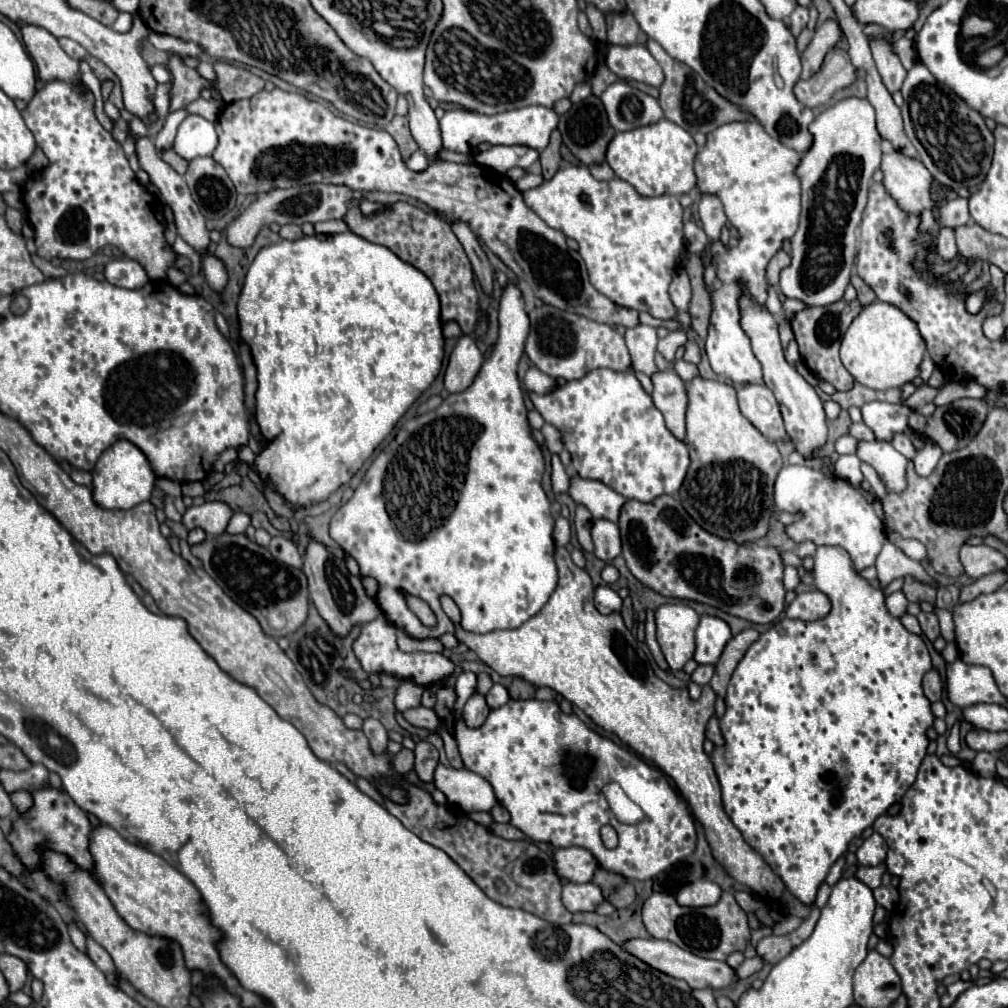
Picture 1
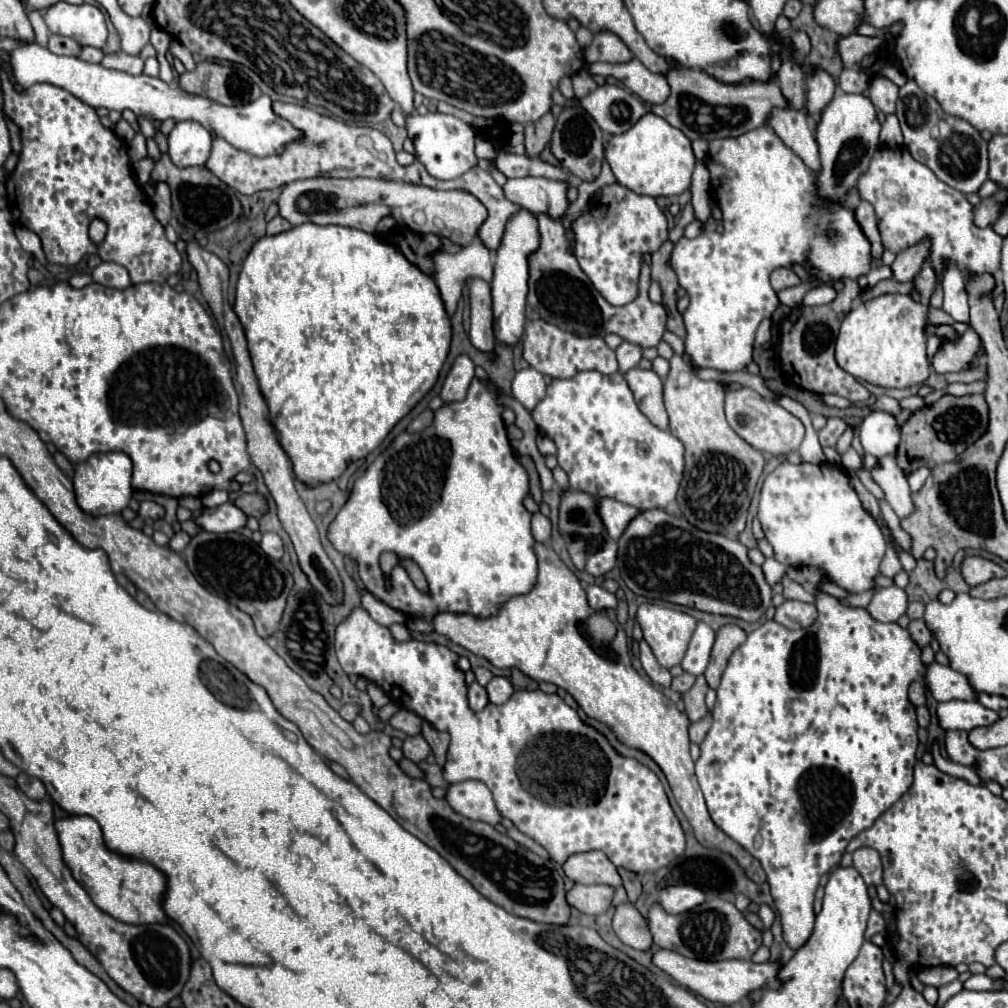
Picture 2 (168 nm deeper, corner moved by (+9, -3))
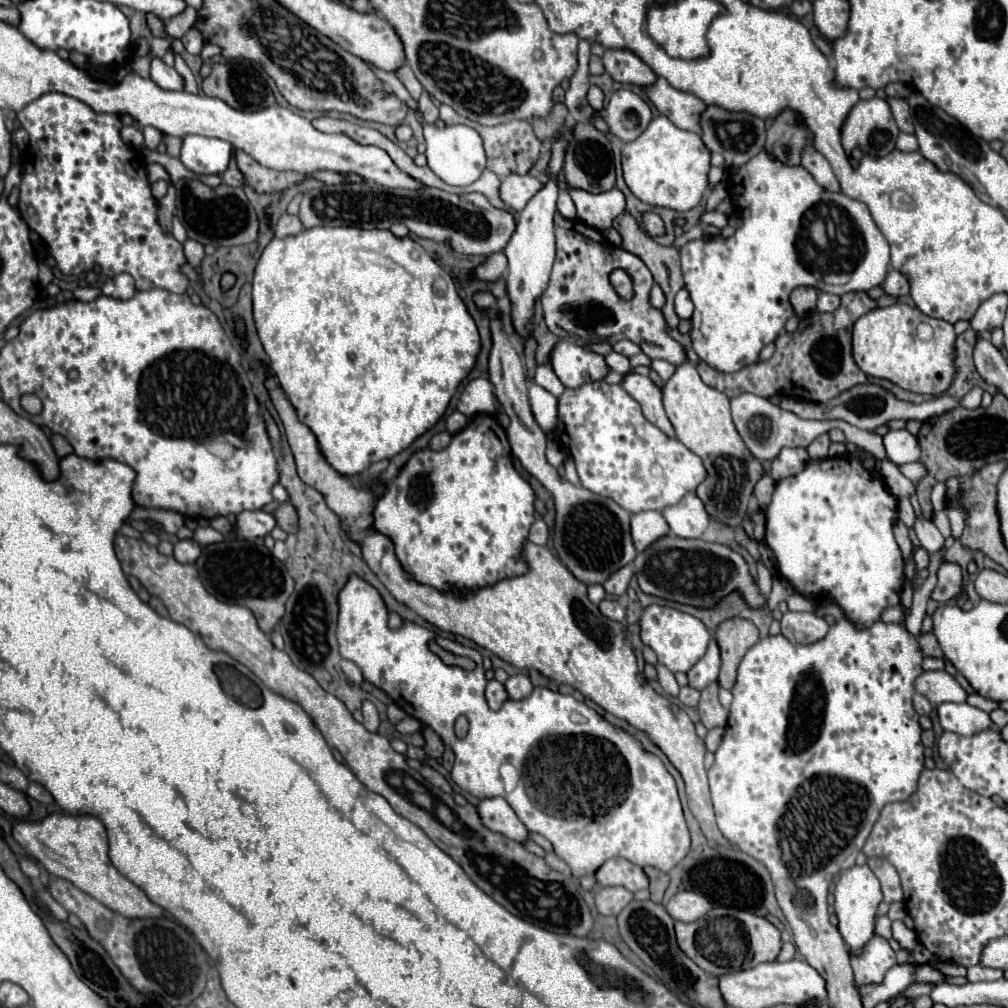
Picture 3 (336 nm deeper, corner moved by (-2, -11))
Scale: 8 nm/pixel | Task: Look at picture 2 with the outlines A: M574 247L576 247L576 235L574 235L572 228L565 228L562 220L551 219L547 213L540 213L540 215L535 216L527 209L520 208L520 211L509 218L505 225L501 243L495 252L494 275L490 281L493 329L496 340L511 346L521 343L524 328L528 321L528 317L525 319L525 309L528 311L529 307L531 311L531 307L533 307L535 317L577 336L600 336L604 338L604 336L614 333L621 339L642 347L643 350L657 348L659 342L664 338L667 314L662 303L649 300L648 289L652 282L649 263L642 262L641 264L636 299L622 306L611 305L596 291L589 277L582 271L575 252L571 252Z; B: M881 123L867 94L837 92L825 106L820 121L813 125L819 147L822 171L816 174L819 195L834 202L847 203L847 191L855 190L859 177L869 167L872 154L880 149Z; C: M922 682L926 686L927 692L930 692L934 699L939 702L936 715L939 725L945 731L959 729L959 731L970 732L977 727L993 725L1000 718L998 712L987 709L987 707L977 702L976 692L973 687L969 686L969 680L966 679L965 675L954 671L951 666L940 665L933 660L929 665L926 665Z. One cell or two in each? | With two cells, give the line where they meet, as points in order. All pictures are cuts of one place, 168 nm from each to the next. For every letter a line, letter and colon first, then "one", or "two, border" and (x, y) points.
A: two, border (536, 216), (540, 241), (538, 249), (528, 257), (528, 294), (525, 298), (527, 307)
B: one
C: two, border (976, 700), (955, 698), (939, 702)

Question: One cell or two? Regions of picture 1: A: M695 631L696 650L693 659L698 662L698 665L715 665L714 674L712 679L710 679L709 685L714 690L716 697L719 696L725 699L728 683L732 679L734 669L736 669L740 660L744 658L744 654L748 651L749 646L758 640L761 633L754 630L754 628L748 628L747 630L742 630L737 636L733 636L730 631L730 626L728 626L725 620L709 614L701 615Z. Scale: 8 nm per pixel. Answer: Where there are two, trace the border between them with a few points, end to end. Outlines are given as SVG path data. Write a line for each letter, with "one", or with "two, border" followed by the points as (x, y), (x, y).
A: two, border (733, 636), (725, 644), (717, 662), (714, 664)

